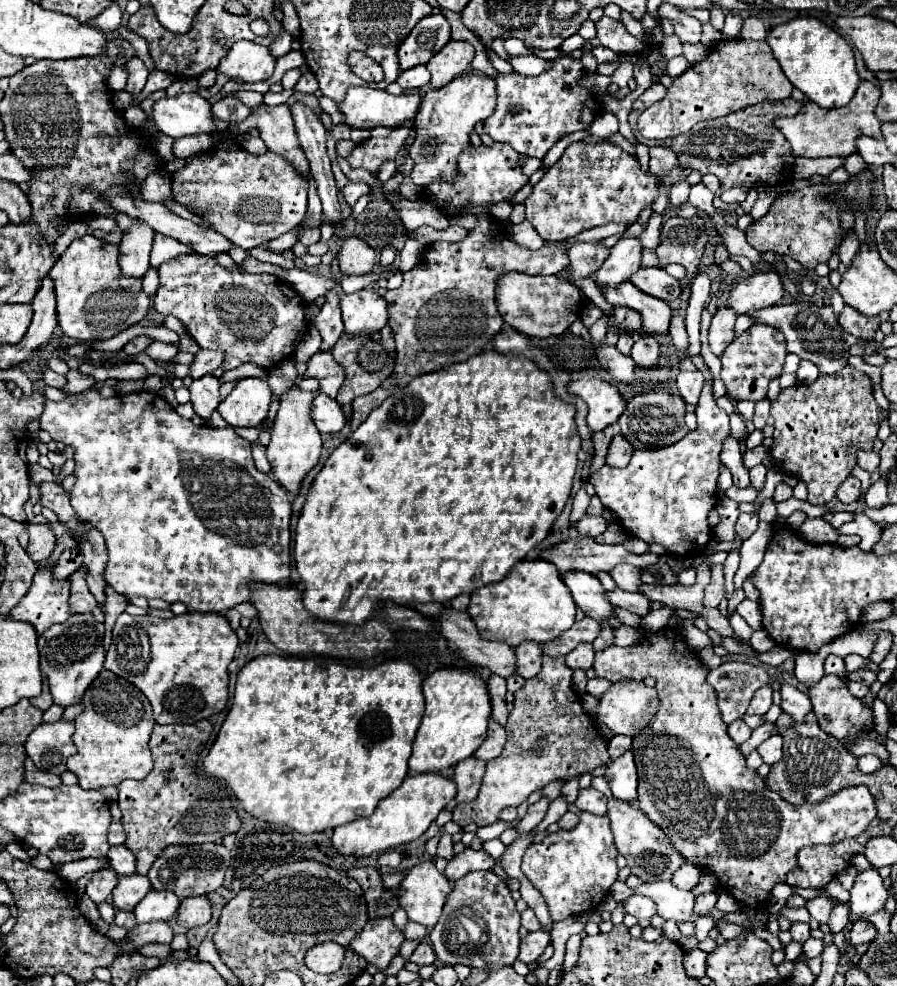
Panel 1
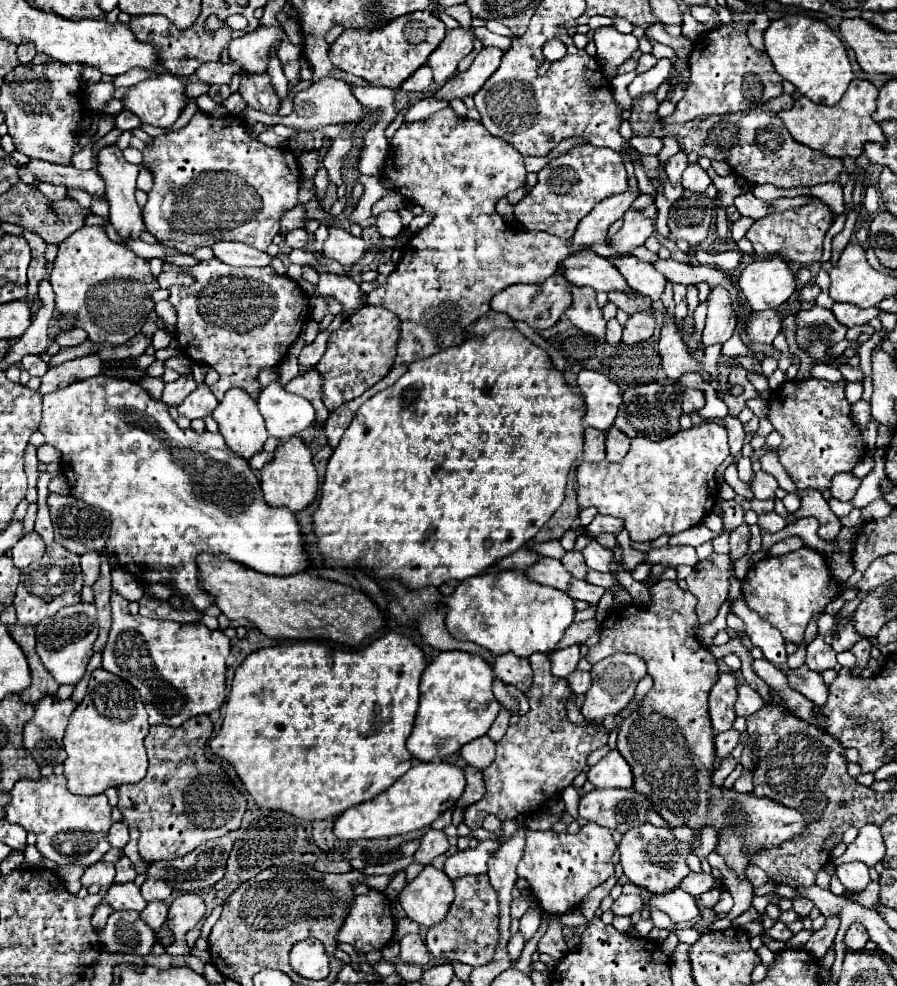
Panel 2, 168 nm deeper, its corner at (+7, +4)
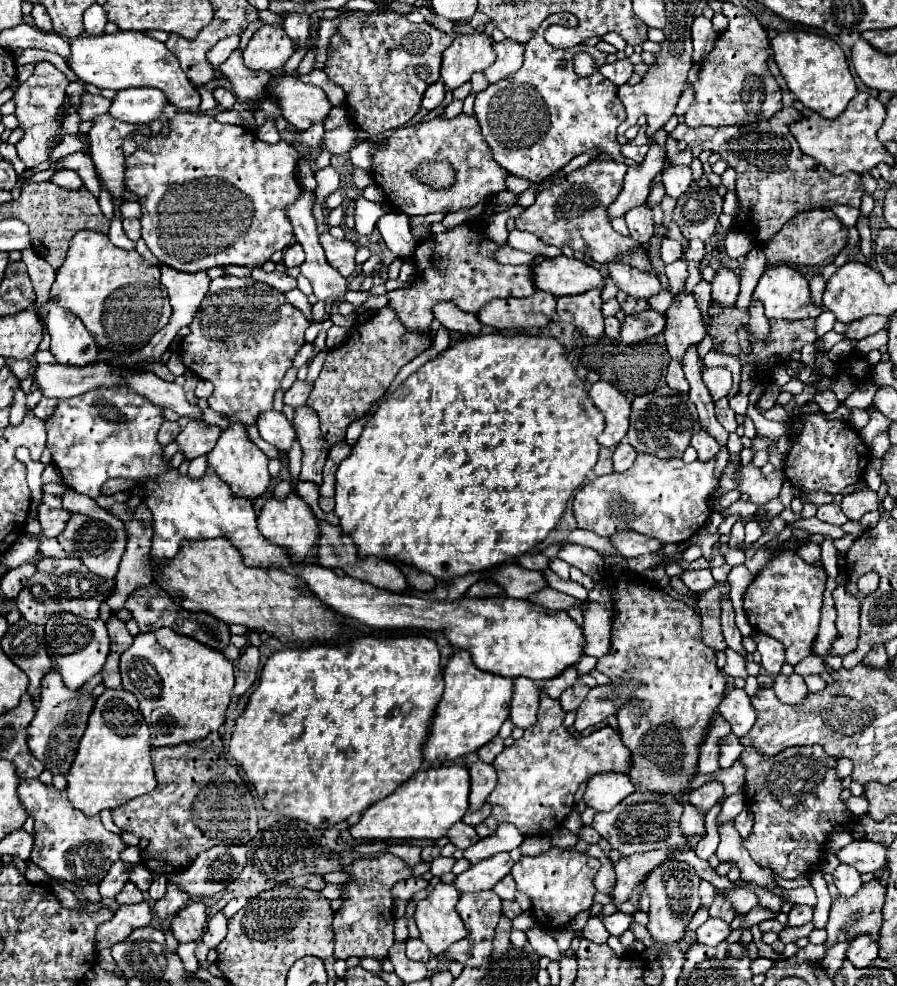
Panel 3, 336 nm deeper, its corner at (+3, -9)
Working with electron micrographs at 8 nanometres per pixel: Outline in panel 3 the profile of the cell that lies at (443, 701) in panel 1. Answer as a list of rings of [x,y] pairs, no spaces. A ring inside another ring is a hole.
[[[456,652],[444,668],[444,694],[430,722],[422,756],[432,766],[448,764],[470,752],[478,752],[484,744],[498,736],[502,722],[508,718],[512,700],[512,678],[498,676],[476,668],[468,652]]]

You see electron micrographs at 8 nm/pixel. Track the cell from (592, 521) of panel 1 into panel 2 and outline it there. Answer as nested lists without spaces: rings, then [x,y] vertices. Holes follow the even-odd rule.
[[[596,515],[594,517],[594,521],[586,527],[586,531],[590,531],[590,533],[618,533],[618,531],[622,531],[624,529],[624,523],[622,523],[622,519],[618,519],[618,517],[612,517],[612,515]]]

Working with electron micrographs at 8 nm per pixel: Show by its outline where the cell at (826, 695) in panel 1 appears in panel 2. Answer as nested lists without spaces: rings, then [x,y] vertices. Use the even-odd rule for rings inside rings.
[[[800,665],[796,669],[790,669],[786,673],[786,679],[788,679],[788,685],[802,693],[804,697],[808,697],[810,701],[814,701],[816,705],[822,705],[826,703],[828,699],[828,689],[820,677],[820,673],[816,671],[810,671],[806,665]]]

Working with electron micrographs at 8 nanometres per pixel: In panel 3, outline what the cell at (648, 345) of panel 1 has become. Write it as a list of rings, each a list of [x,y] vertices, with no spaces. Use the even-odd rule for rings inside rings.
[[[646,310],[638,316],[626,316],[626,320],[622,322],[622,342],[624,344],[636,344],[642,340],[648,340],[656,334],[660,334],[666,326],[666,318],[660,316],[654,310]]]

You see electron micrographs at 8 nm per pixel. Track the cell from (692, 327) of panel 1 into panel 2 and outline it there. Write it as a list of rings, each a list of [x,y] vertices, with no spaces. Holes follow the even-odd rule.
[[[714,423],[678,431],[658,443],[632,439],[628,455],[620,463],[580,463],[576,469],[578,507],[596,507],[600,515],[616,515],[626,521],[632,541],[654,541],[660,535],[676,535],[698,525],[718,501],[716,469],[730,455],[726,429]]]

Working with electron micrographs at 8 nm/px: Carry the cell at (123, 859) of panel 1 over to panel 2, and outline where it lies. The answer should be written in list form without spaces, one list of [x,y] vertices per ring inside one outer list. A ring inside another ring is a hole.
[[[120,857],[120,861],[116,861],[116,881],[114,883],[128,883],[136,879],[136,871],[134,865],[128,857]]]

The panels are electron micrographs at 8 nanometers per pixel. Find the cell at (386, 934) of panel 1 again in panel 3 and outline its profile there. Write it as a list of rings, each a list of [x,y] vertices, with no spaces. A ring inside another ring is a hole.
[[[384,854],[372,860],[360,860],[346,868],[352,874],[352,882],[346,884],[344,904],[336,912],[334,918],[334,956],[336,958],[350,958],[350,956],[370,956],[382,960],[388,956],[388,950],[394,944],[394,914],[392,914],[392,896],[390,888],[398,880],[406,880],[412,876],[412,868],[400,860],[398,856]]]

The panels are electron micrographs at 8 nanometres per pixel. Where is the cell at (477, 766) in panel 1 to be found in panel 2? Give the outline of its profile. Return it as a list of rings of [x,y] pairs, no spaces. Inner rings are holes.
[[[464,767],[464,773],[466,773],[466,789],[462,793],[462,797],[458,799],[456,807],[462,807],[466,809],[468,805],[474,805],[482,799],[482,795],[486,793],[486,787],[484,787],[484,781],[482,781],[482,773],[472,769],[472,767]]]

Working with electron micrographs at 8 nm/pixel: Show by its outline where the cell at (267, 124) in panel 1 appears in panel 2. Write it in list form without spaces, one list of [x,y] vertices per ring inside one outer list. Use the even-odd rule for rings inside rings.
[[[240,71],[244,77],[240,79],[238,93],[244,97],[248,107],[264,111],[264,113],[278,113],[280,99],[274,93],[274,87],[270,83],[268,75],[248,75],[248,71]]]

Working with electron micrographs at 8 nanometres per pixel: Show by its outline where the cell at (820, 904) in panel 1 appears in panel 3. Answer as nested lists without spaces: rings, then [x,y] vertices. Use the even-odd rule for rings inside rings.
[[[794,906],[788,914],[788,920],[790,920],[790,926],[802,926],[802,924],[808,924],[812,922],[812,908],[810,906]]]

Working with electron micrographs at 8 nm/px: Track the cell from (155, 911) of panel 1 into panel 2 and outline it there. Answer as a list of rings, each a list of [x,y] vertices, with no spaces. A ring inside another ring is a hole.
[[[150,877],[142,883],[140,889],[142,889],[142,895],[144,895],[146,901],[168,899],[168,897],[172,895],[172,889],[170,889],[166,883],[162,883],[160,879],[150,879]]]

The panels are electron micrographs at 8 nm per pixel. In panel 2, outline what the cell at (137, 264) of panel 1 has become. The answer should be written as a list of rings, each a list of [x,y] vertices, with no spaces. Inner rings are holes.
[[[104,147],[98,153],[98,167],[96,167],[96,171],[102,175],[102,179],[106,183],[106,199],[110,203],[110,223],[114,225],[114,229],[124,239],[138,239],[138,235],[144,231],[142,213],[140,213],[140,207],[138,207],[138,203],[134,199],[136,177],[138,177],[140,167],[128,163],[118,147]]]

